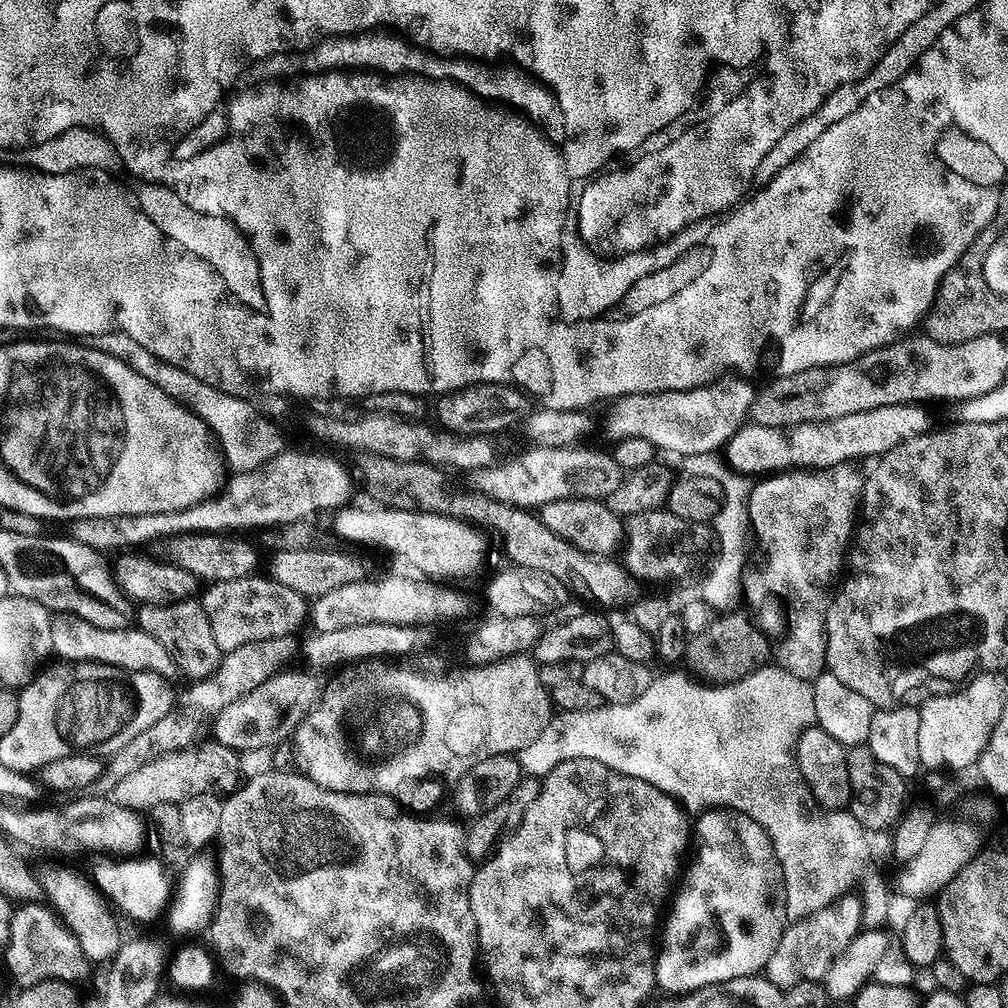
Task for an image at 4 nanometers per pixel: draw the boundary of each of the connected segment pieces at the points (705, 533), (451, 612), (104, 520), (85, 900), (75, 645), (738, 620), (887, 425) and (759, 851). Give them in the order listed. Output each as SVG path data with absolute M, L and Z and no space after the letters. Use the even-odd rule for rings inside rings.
M667 508L643 511L625 519L625 556L622 557L622 563L632 576L642 582L680 580L703 564L701 549L706 544L711 545L713 540L714 534L707 523L690 522Z
M386 576L380 581L365 578L358 582L350 582L347 586L338 586L338 590L329 590L327 594L315 597L311 601L306 613L312 628L317 632L329 632L330 630L342 630L349 628L351 624L429 624L436 620L456 620L468 612L468 600L456 588L442 588L441 583L433 582L428 578L416 578L411 580L408 576Z
M285 450L283 452L279 452L278 455L275 456L274 458L270 458L270 462L266 462L265 464L263 464L262 466L258 466L254 470L246 470L245 472L237 472L235 474L229 475L227 477L226 483L223 485L223 487L220 488L220 490L218 492L216 492L215 495L207 496L206 499L204 499L204 500L198 502L197 504L194 504L194 505L192 505L189 508L186 508L184 510L178 510L177 512L159 512L158 514L122 514L121 516L81 516L79 519L74 519L71 521L70 527L72 527L72 532L70 531L70 536L71 536L71 539L77 540L78 542L82 542L86 546L90 546L91 548L95 548L97 550L105 550L104 548L120 548L120 549L116 549L116 550L132 550L132 549L135 549L136 547L144 546L144 545L140 545L140 544L149 544L149 546L152 546L152 545L155 545L157 542L163 540L165 536L178 536L178 535L182 534L183 532L218 532L221 534L226 534L226 533L229 533L231 530L240 530L240 529L236 529L236 528L256 528L255 530L263 530L266 528L272 528L275 524L289 524L290 522L298 522L299 520L308 520L309 518L312 518L312 515L314 515L315 512L324 512L327 510L327 508L332 508L331 510L339 510L339 509L345 507L345 505L347 505L349 503L349 501L351 501L348 499L350 499L352 496L352 484L353 484L353 488L354 488L353 473L350 471L349 465L347 468L347 466L344 465L342 461L335 460L335 458L332 456L322 456L316 452L291 452L291 450Z
M48 868L42 878L42 892L47 903L51 905L57 916L64 921L64 924L78 938L78 946L82 946L82 954L90 962L112 960L115 953L121 946L122 935L120 928L112 918L109 905L102 902L97 889L87 879L83 880L76 872L68 868Z
M57 612L51 617L50 642L52 651L61 661L89 660L95 664L109 664L125 672L153 672L165 678L177 675L176 663L166 654L162 642L138 626L99 628L69 612Z
M744 610L728 612L725 616L717 615L710 622L710 626L702 630L702 634L691 637L686 644L687 667L701 681L711 685L728 684L732 680L746 678L746 674L765 667L773 656L768 637L756 625L755 619Z
M923 403L895 404L894 406L874 406L874 410L861 410L859 414L845 414L842 418L830 418L826 422L802 422L798 426L779 428L778 426L762 426L745 422L736 431L722 449L723 459L728 459L727 467L731 471L749 478L763 478L769 474L786 472L789 470L803 470L806 468L829 468L839 464L850 464L871 461L873 458L885 456L902 442L910 438L925 436L933 431L932 416L927 412ZM836 428L842 428L842 442L836 440Z
M710 808L699 813L694 820L694 852L695 848L696 857L687 861L679 877L658 936L656 986L664 994L683 994L707 984L763 973L786 927L780 863L766 830L762 830L754 818L733 808Z

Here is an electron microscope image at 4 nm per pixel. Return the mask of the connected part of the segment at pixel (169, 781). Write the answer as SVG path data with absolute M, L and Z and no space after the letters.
M196 742L191 747L163 753L153 760L125 771L121 780L113 786L111 799L134 812L143 813L162 802L179 804L181 800L209 791L219 776L232 772L236 768L238 753L235 748L227 748L215 742Z

